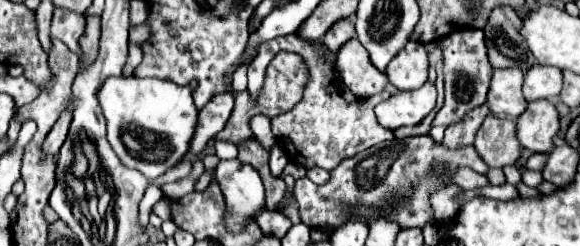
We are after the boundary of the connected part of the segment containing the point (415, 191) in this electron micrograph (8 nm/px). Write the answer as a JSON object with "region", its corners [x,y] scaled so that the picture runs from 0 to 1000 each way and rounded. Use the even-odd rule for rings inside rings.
{"region":[[[716,553],[716,561],[695,561],[691,569],[674,569],[674,577],[657,577],[636,610],[626,610],[622,626],[612,626],[609,642],[598,642],[595,659],[588,659],[588,675],[571,691],[571,732],[557,756],[536,748],[533,724],[519,724],[509,732],[509,805],[516,829],[516,870],[519,870],[519,902],[529,911],[533,927],[547,927],[547,919],[571,919],[571,927],[584,927],[588,911],[595,911],[584,870],[588,870],[588,837],[591,829],[605,829],[612,846],[626,837],[626,854],[647,854],[653,862],[653,878],[664,878],[678,902],[684,902],[691,927],[712,927],[712,919],[729,919],[733,902],[740,902],[747,886],[747,854],[740,829],[740,797],[747,772],[753,772],[757,756],[774,740],[774,675],[809,675],[826,707],[840,707],[843,675],[836,675],[836,659],[826,642],[826,626],[819,618],[816,593],[795,602],[795,610],[771,610],[764,593],[753,593],[747,577],[743,553]],[[753,691],[767,691],[764,715],[767,732],[760,732],[760,715],[753,707]]]}

